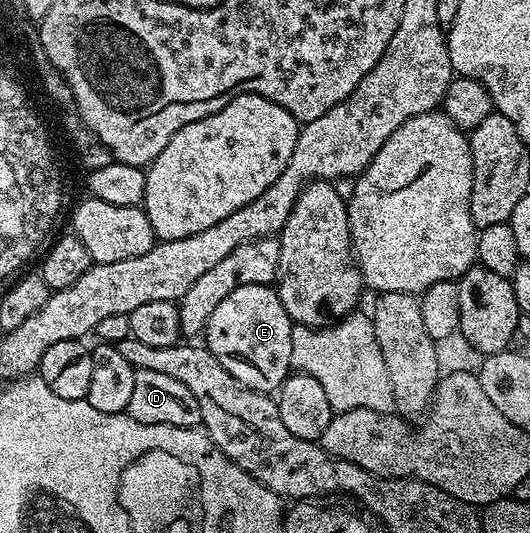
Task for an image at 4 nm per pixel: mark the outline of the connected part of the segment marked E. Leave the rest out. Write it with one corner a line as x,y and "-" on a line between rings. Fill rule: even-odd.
239,284
230,290
228,294
216,306
210,314
202,333
203,343
242,382
246,387
256,392
275,393
280,383
290,375
292,363
292,330
294,321
290,314
286,314
286,306
278,298
275,287
267,284

